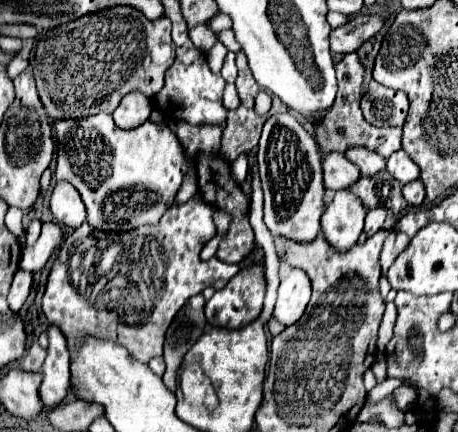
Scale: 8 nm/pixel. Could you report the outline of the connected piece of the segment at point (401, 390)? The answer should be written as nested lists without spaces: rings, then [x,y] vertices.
[[[398,386],[398,388],[394,390],[394,400],[396,400],[396,406],[398,406],[398,408],[412,408],[416,396],[414,396],[412,388],[408,388],[408,386]]]

